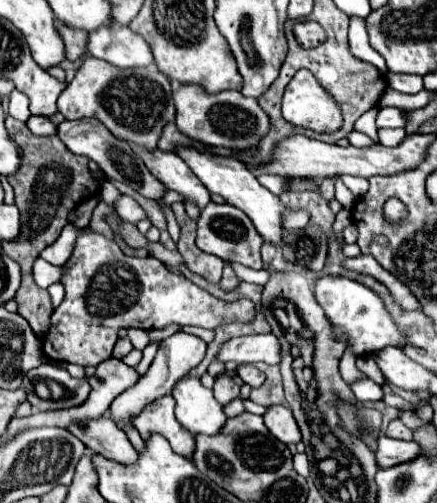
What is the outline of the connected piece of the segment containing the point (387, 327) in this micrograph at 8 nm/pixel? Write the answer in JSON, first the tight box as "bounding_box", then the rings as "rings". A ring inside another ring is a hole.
{"bounding_box":[313,277,403,355],"rings":[[[323,277],[315,283],[313,293],[321,307],[325,309],[325,315],[331,319],[335,333],[347,333],[349,335],[349,345],[357,355],[371,355],[377,349],[383,349],[387,345],[401,347],[403,345],[403,335],[397,331],[391,315],[387,313],[383,301],[365,285],[351,281],[347,277]]]}

